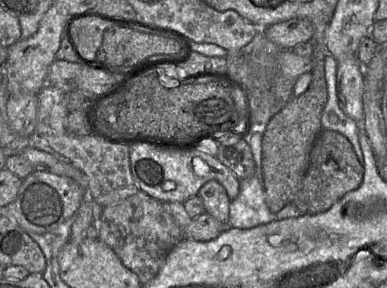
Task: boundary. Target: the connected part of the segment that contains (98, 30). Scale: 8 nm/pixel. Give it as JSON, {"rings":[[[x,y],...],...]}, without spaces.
{"rings":[[[95,17],[81,18],[73,23],[71,35],[82,58],[94,59],[98,55],[104,32],[111,26],[110,22]]]}

